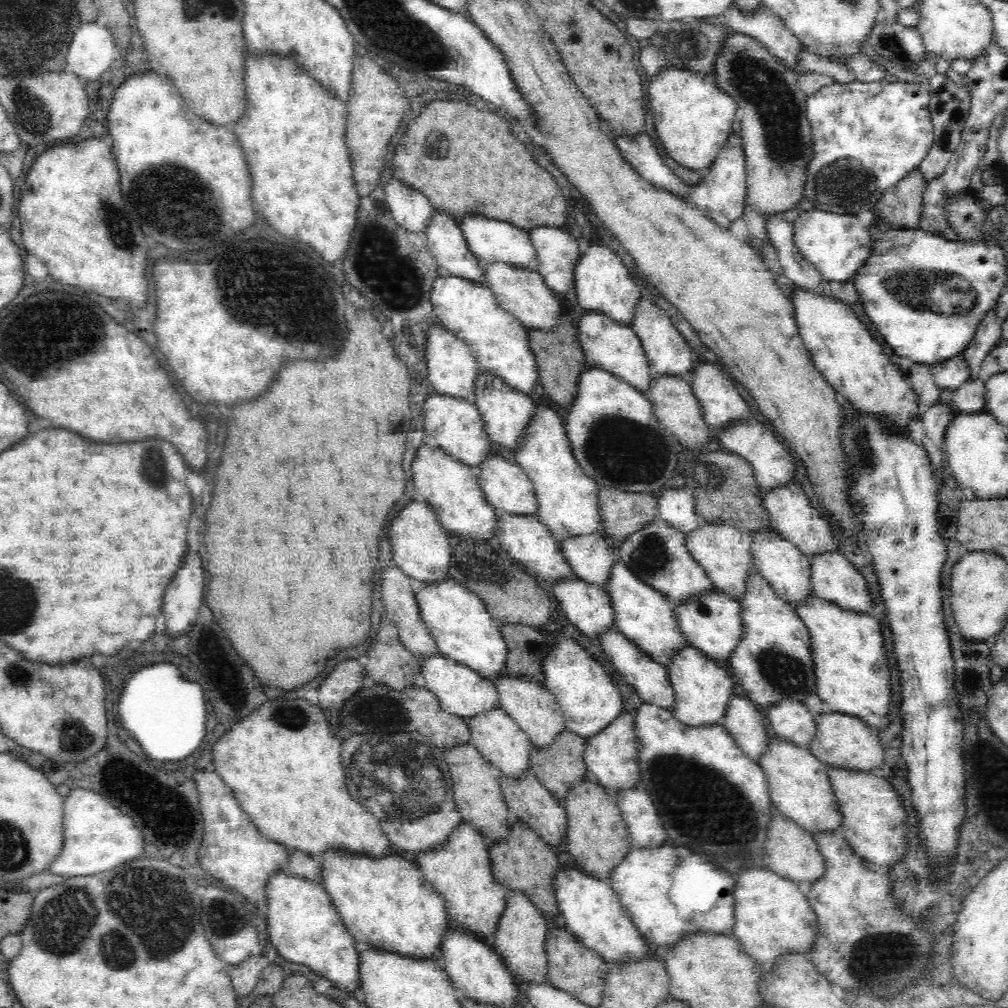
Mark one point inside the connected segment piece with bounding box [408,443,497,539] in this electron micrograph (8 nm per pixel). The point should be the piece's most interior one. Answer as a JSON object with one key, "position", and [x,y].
{"position":[450,488]}

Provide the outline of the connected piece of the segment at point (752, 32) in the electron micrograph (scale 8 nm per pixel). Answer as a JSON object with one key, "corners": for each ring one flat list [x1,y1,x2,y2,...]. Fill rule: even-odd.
{"corners":[[732,4,722,17,713,17,706,22,716,22,730,26,736,33,755,38,758,43,762,43,767,51,779,60,787,68,800,75,800,54,803,47,800,41,788,31,782,21,772,17,767,10,758,10,756,15,744,16,735,4]]}

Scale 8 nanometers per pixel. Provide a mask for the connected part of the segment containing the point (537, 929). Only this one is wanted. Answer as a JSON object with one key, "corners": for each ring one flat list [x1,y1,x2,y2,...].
{"corners":[[507,890,504,910,502,910,498,926,494,930,492,950,501,957,504,966,512,972,522,986,529,982,547,983,544,943,549,925,548,920,522,891]]}

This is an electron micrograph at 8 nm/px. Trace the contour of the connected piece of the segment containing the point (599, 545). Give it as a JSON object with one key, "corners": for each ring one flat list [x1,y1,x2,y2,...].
{"corners":[[600,532,578,533,557,539,559,550,572,574,588,583,602,583,605,586,610,566,618,553,606,545]]}

